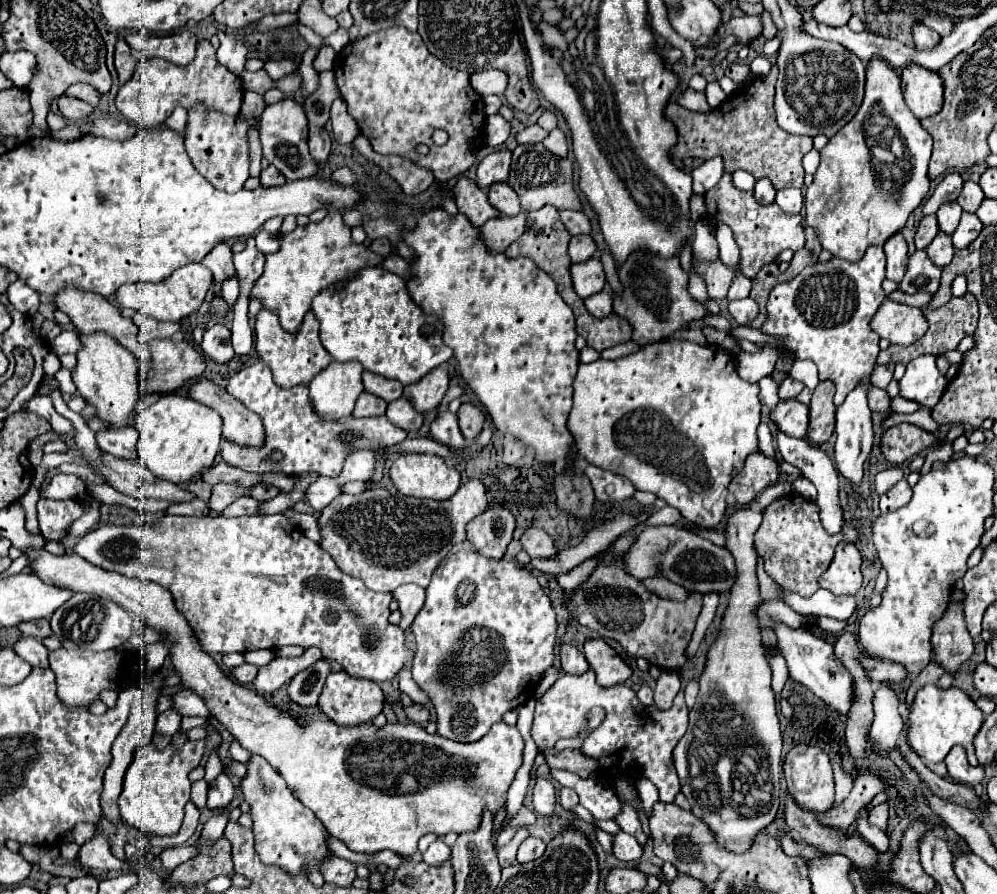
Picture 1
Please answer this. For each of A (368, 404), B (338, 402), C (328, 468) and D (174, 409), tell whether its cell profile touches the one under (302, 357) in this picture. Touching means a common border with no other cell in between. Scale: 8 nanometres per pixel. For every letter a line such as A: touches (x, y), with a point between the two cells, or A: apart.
A: apart
B: touches (319, 371)
C: touches (273, 377)
D: apart

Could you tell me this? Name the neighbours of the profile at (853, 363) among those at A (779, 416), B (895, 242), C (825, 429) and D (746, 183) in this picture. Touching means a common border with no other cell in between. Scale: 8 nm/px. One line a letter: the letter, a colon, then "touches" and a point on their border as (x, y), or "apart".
A: apart
B: touches (885, 260)
C: touches (835, 390)
D: apart

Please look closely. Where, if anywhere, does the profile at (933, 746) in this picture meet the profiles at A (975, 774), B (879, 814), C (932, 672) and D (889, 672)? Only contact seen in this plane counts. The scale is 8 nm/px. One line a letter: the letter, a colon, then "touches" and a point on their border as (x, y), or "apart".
A: touches (965, 752)
B: apart
C: touches (926, 684)
D: apart

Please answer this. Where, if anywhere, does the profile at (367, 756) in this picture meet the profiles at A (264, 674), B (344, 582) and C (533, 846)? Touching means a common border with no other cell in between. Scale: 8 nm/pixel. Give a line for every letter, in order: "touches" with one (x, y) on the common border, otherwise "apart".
A: touches (257, 691)
B: touches (156, 583)
C: apart

